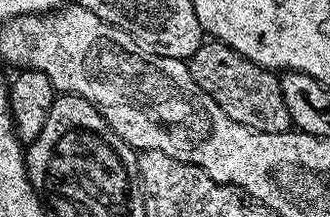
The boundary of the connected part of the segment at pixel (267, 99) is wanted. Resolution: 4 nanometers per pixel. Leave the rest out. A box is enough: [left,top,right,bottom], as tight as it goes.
[189,42,291,134]

